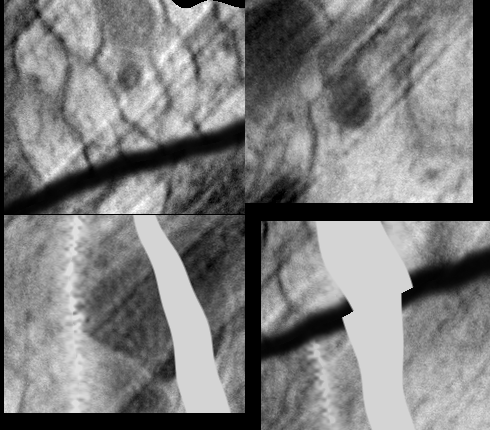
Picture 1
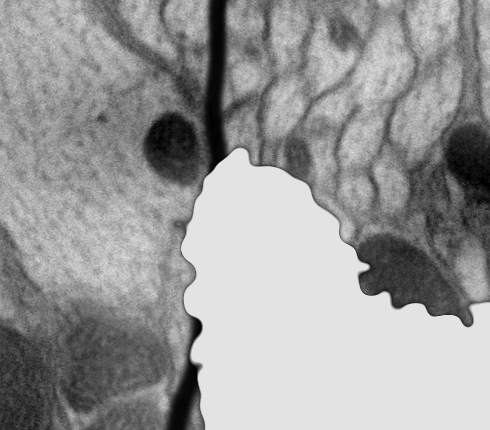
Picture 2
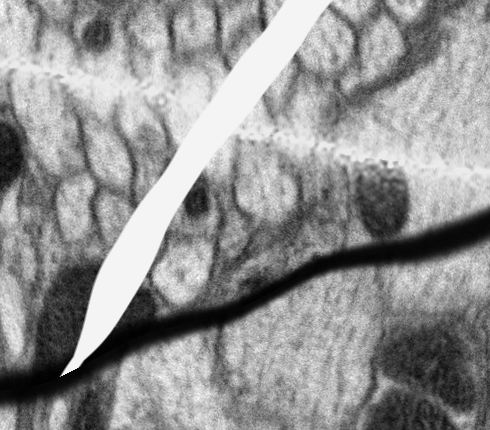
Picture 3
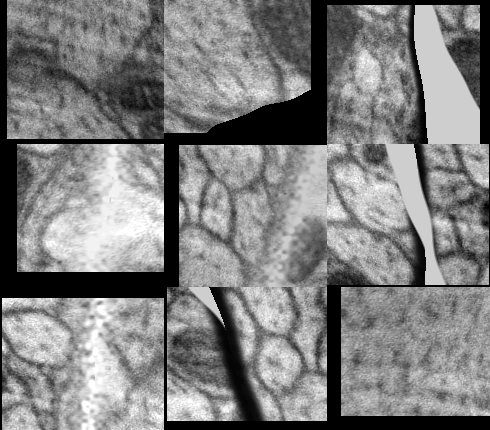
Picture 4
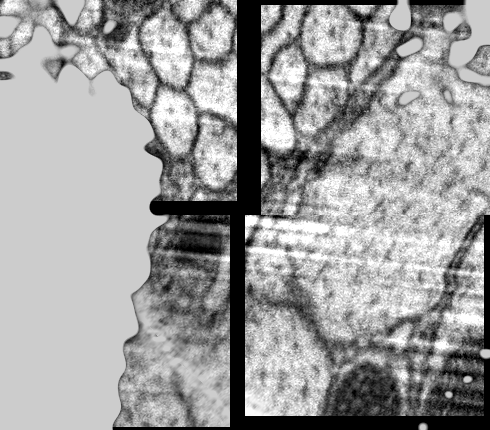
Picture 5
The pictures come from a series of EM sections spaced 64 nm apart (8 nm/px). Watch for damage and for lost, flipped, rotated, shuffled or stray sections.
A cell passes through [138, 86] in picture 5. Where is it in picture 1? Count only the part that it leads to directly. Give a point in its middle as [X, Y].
[141, 92]

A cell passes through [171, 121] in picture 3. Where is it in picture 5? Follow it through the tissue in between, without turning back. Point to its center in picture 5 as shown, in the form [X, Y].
[176, 121]

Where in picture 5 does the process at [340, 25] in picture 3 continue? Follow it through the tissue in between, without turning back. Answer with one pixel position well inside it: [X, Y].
[332, 36]

